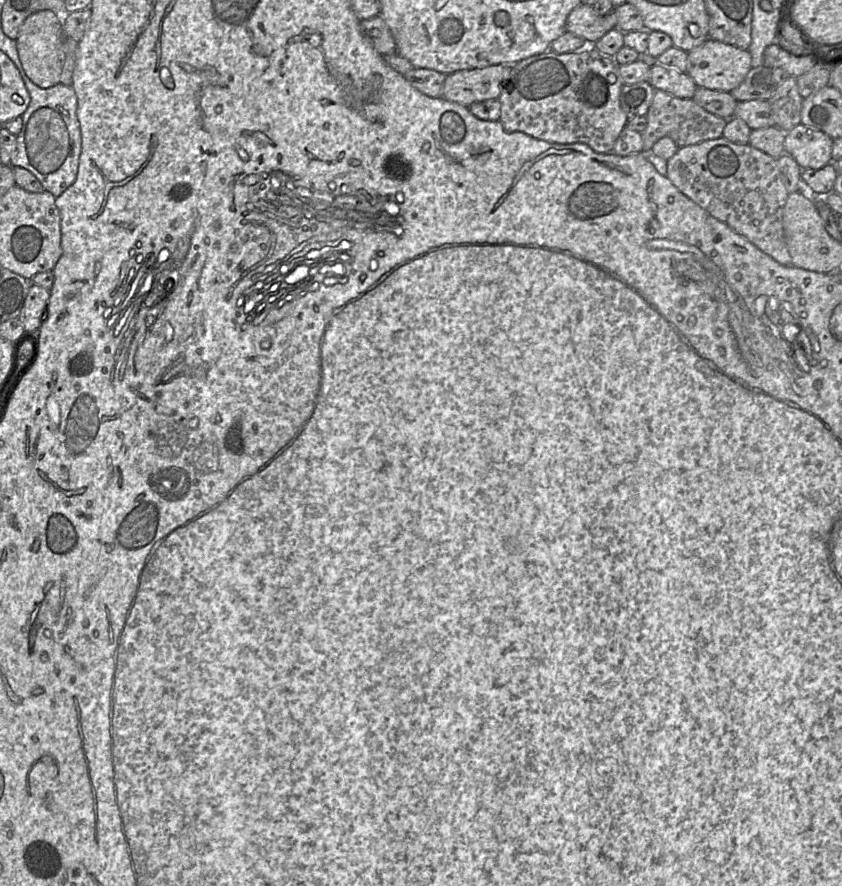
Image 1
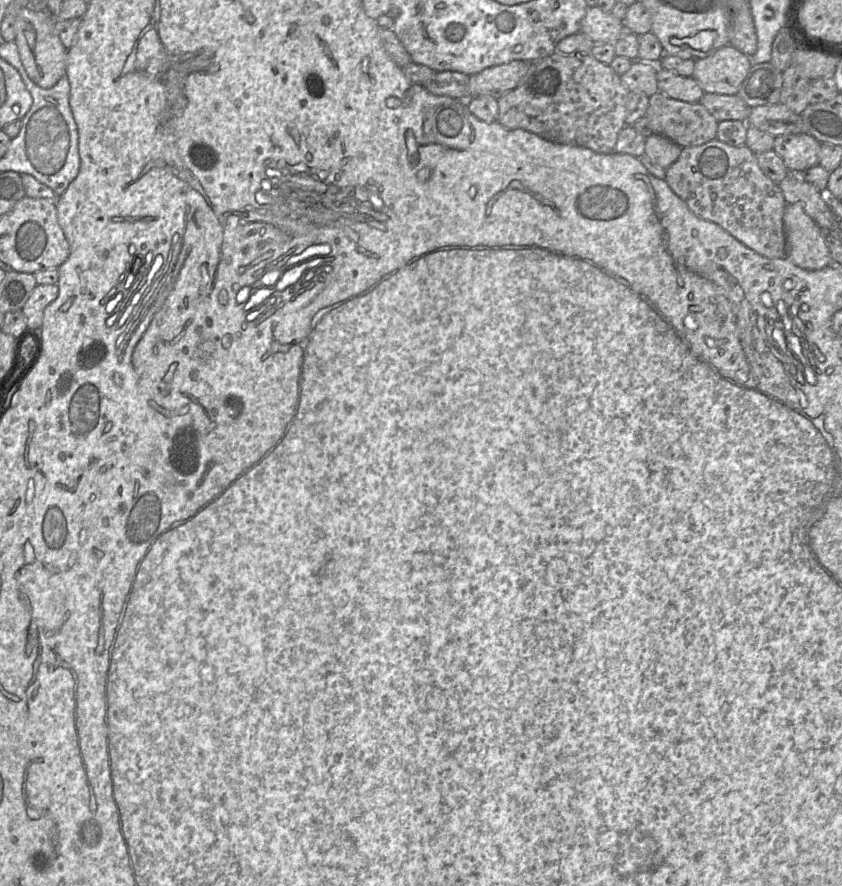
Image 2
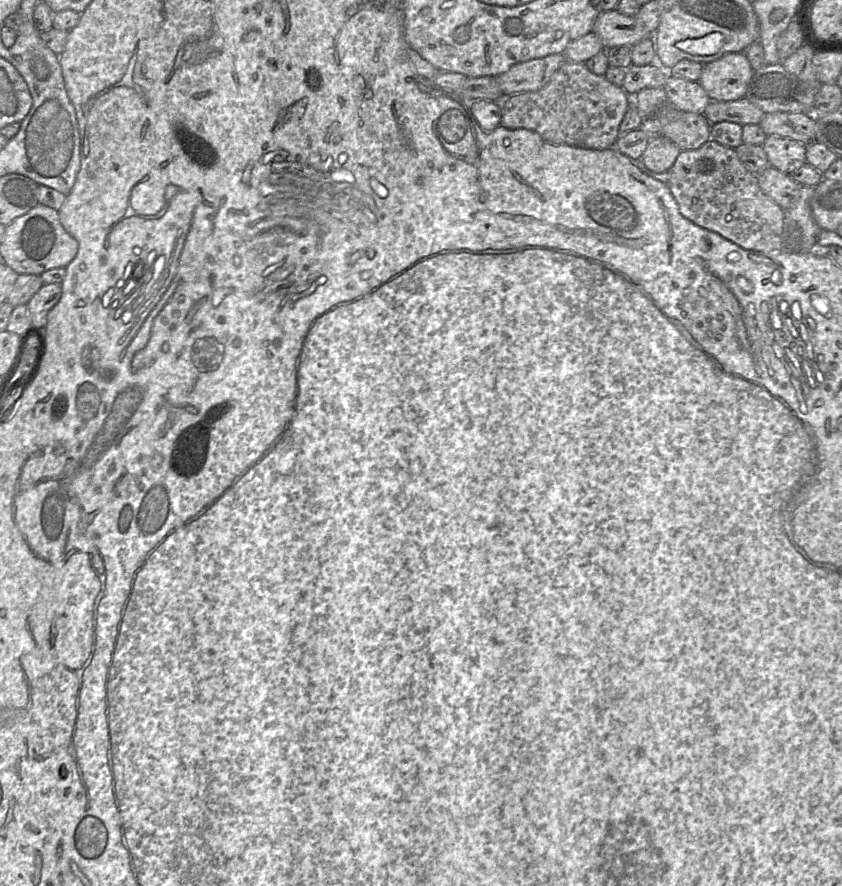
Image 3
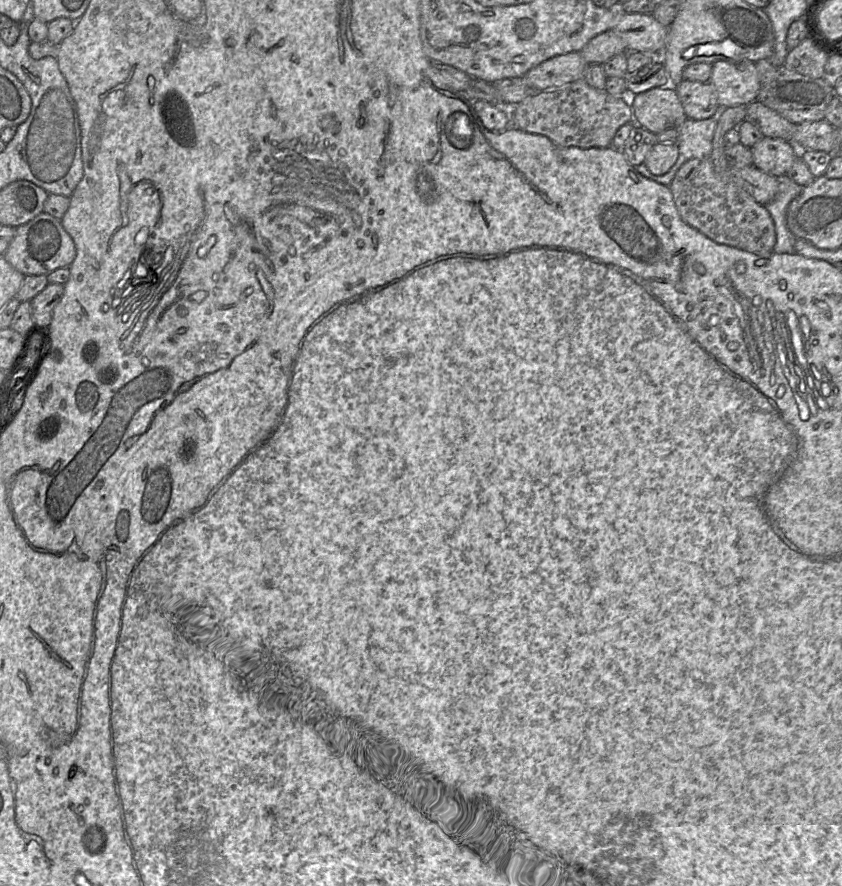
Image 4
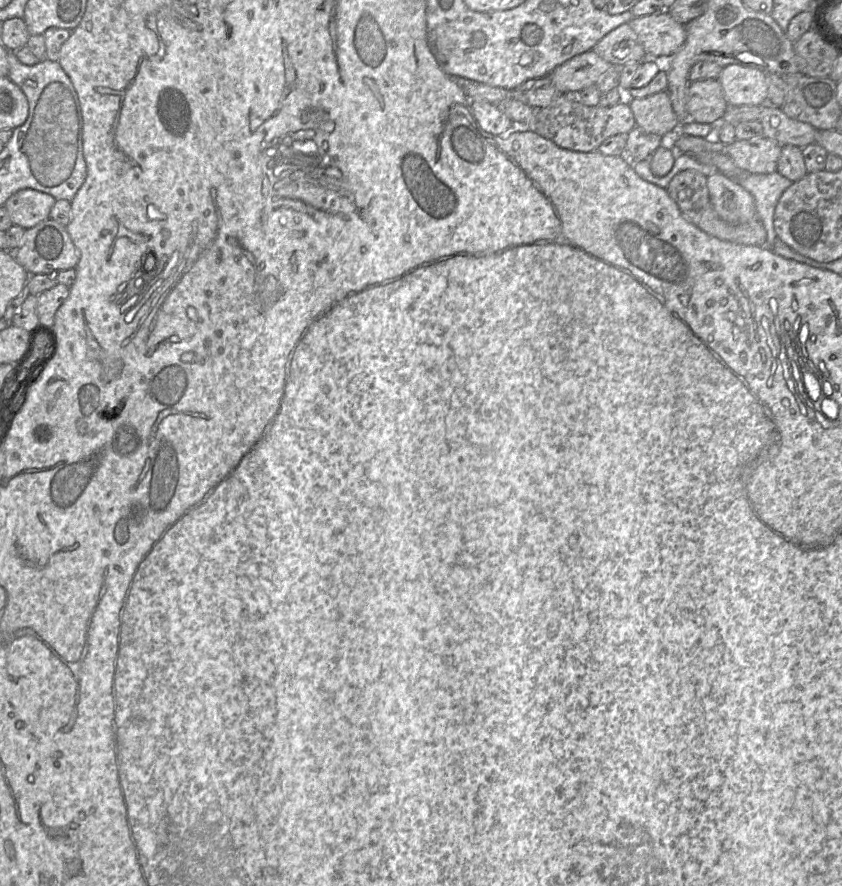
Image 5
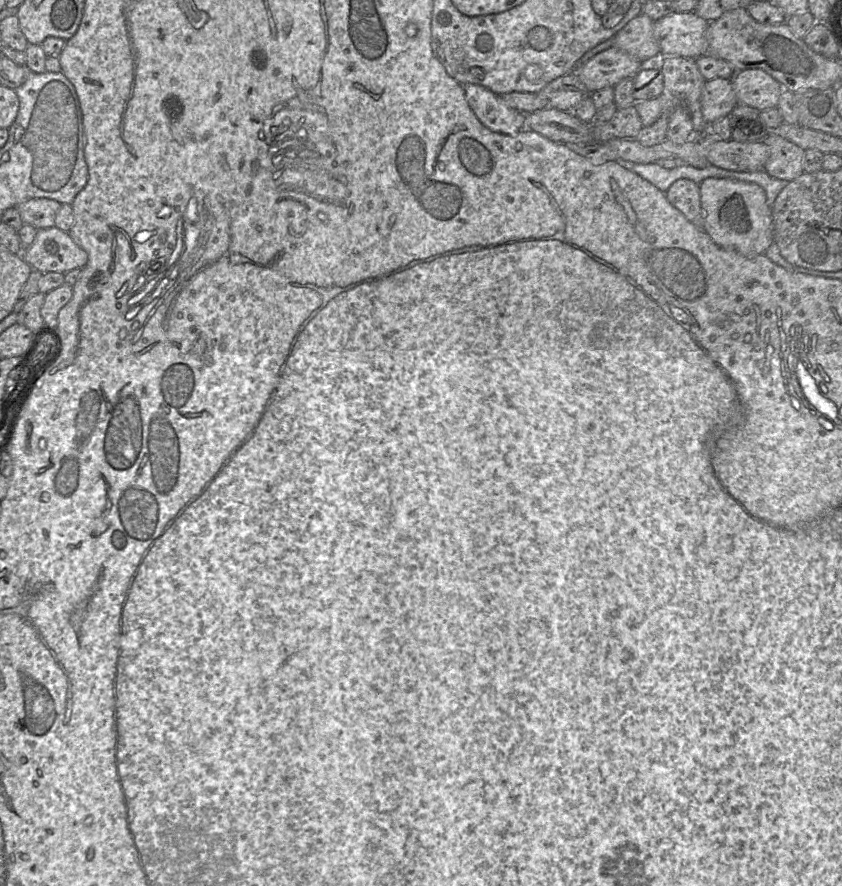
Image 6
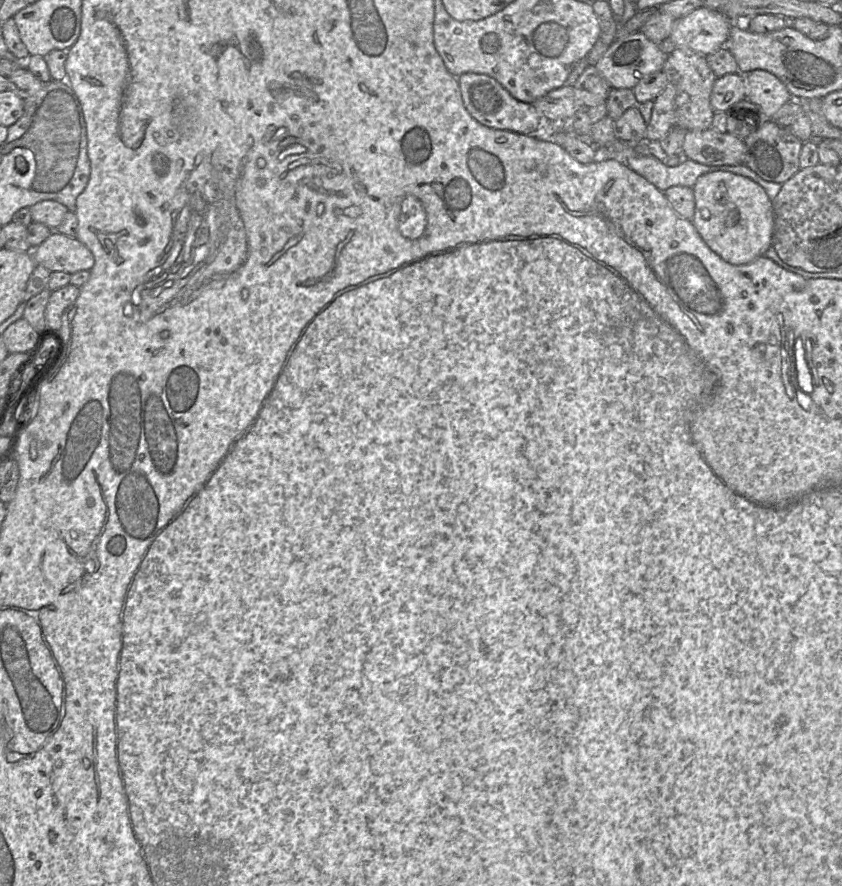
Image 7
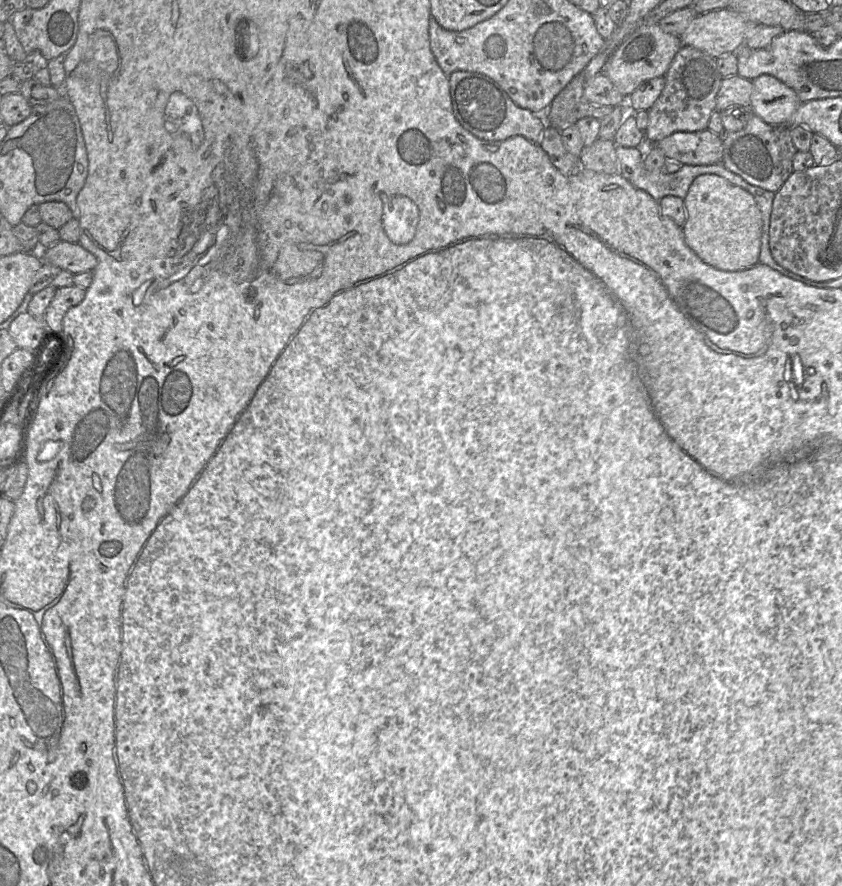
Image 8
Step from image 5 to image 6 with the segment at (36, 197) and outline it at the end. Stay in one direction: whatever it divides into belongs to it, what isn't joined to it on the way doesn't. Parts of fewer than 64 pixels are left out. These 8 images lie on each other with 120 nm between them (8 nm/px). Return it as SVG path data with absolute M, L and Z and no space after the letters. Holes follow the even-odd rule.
M33 198L17 205L23 224L36 229L45 229L55 226L55 218L61 204L52 199Z

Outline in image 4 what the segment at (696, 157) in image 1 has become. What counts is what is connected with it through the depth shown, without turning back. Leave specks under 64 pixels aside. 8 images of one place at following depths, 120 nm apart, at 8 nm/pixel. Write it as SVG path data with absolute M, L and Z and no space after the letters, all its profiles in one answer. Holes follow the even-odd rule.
M691 159L679 168L669 188L682 220L711 240L751 253L773 251L777 237L769 211L755 201L730 170L717 174L711 159Z

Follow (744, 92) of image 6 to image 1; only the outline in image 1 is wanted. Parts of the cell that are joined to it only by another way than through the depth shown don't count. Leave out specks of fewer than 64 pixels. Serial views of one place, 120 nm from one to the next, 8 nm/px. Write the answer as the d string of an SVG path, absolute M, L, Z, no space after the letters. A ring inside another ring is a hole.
M708 39L687 53L687 74L697 87L731 92L751 69L748 50Z

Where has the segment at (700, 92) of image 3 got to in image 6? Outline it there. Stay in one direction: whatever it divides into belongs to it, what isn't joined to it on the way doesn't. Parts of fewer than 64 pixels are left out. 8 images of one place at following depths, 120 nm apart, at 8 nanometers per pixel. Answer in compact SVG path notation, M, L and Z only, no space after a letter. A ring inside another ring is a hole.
M731 79L707 80L701 95L701 110L708 124L730 116L737 106L737 97Z

